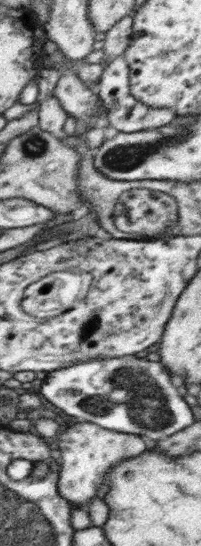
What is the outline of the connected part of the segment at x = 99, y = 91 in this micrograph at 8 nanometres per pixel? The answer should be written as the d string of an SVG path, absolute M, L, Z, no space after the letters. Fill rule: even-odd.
M121 55L116 59L110 60L104 68L101 78L97 81L96 94L104 102L104 108L107 111L107 124L112 125L114 129L124 133L134 133L135 131L152 130L157 127L169 125L177 113L168 108L150 108L139 103L130 93L129 86L130 67L126 58Z

